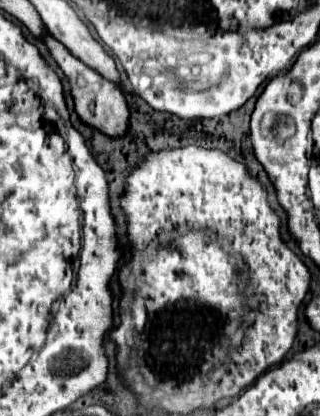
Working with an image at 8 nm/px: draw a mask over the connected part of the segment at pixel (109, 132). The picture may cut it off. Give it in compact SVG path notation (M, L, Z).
M45 37L45 45L49 47L53 59L57 61L57 65L63 69L63 73L67 75L69 83L71 83L71 95L75 99L75 107L77 107L77 115L83 119L85 125L105 133L107 137L123 137L129 129L129 107L127 107L127 101L125 101L125 95L123 91L103 79L99 73L95 73L93 69L89 69L87 65L79 63L69 51L65 45L61 45L59 41L55 41L53 37Z

